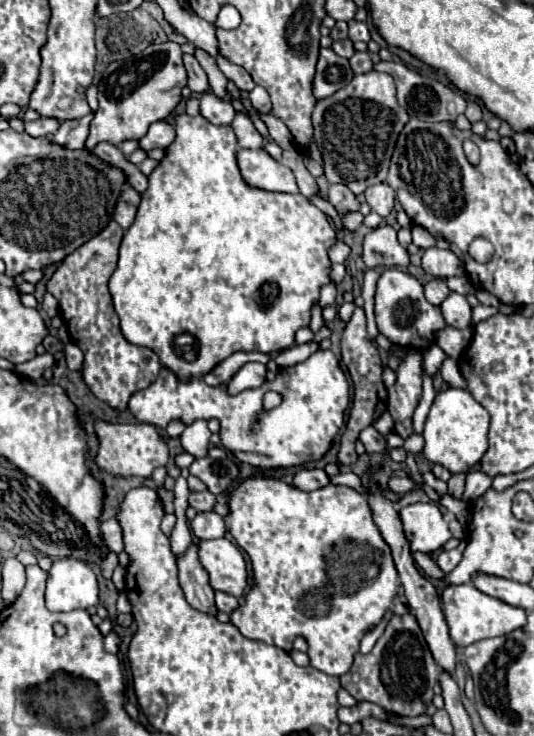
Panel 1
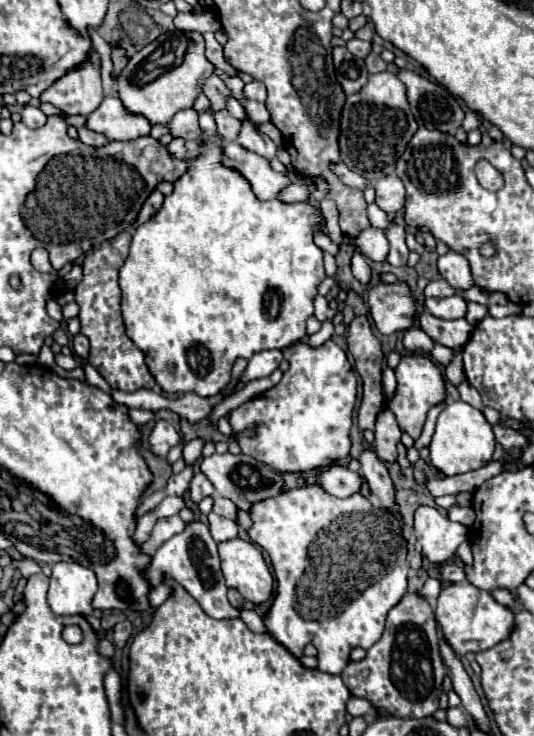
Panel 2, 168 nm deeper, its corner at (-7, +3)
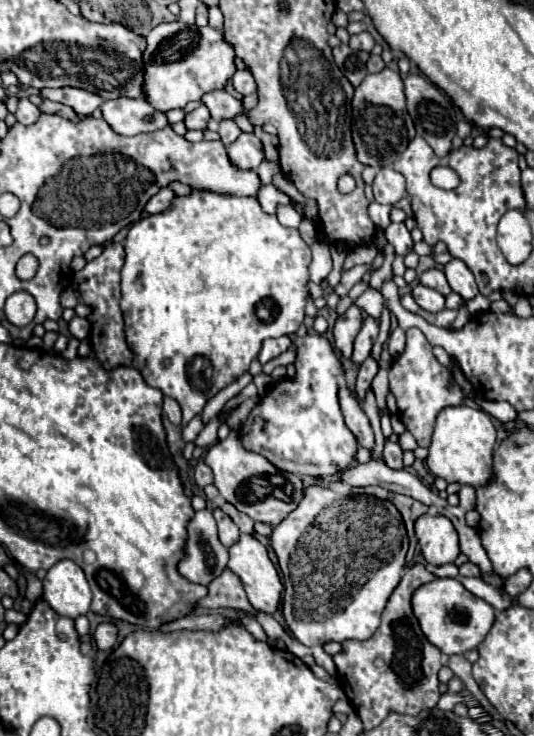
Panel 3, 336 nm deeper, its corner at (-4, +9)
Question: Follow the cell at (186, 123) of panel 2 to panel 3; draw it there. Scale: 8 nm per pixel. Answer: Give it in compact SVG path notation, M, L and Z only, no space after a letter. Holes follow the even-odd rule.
M203 103L195 111L185 115L187 129L207 129L207 121L209 121L209 113L207 113L207 107Z

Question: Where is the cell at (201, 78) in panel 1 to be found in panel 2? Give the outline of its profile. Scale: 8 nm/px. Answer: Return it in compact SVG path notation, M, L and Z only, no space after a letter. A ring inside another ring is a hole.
M210 75L210 79L206 79L202 91L210 99L210 109L212 111L218 111L218 109L226 107L226 99L230 97L230 91L218 75Z

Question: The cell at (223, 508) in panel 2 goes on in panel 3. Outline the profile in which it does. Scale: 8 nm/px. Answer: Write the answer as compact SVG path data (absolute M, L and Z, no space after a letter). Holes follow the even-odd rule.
M223 503L221 505L221 509L235 521L235 525L239 527L239 531L241 533L247 533L247 535L253 535L253 525L255 525L255 521L251 519L251 517L247 517L245 513L241 513L241 511L237 511L233 505L229 505L229 503Z

